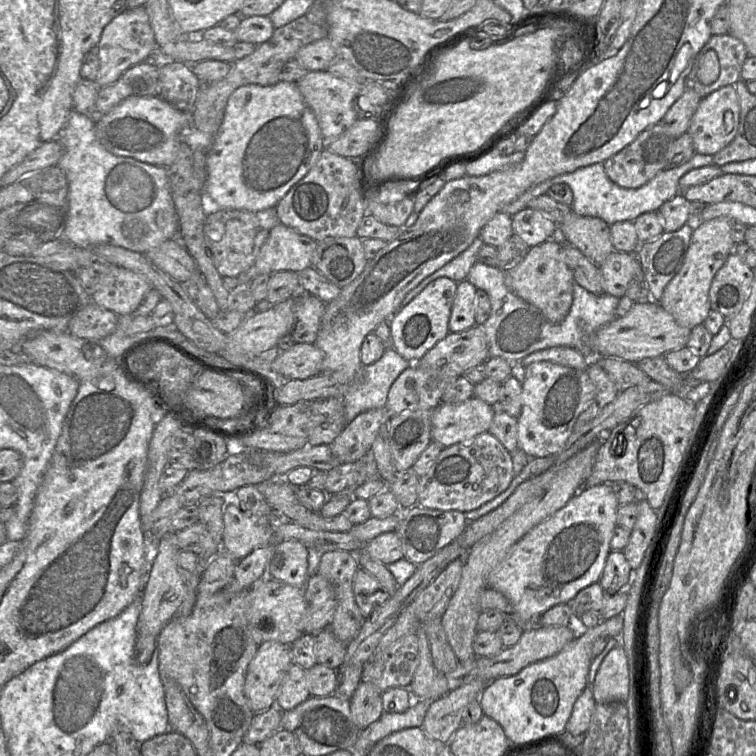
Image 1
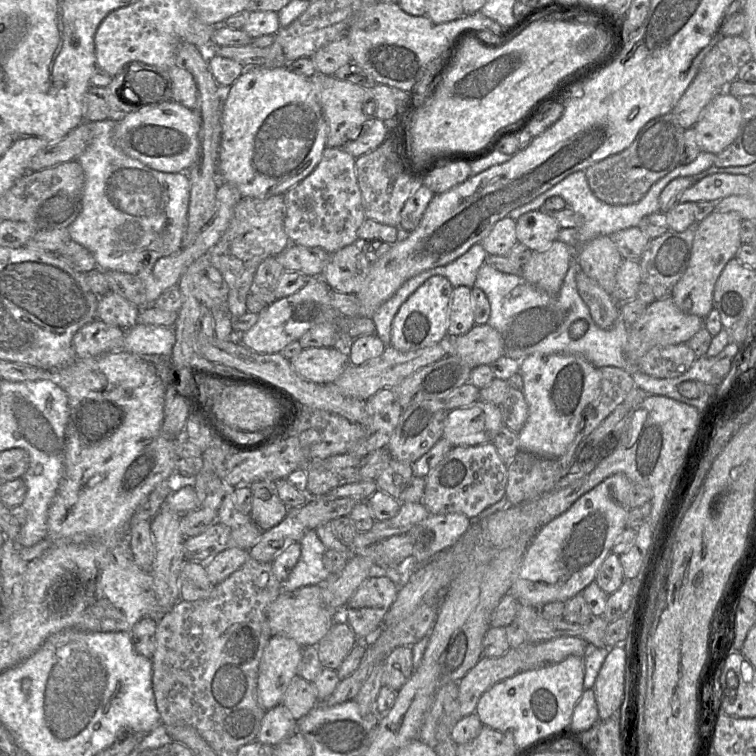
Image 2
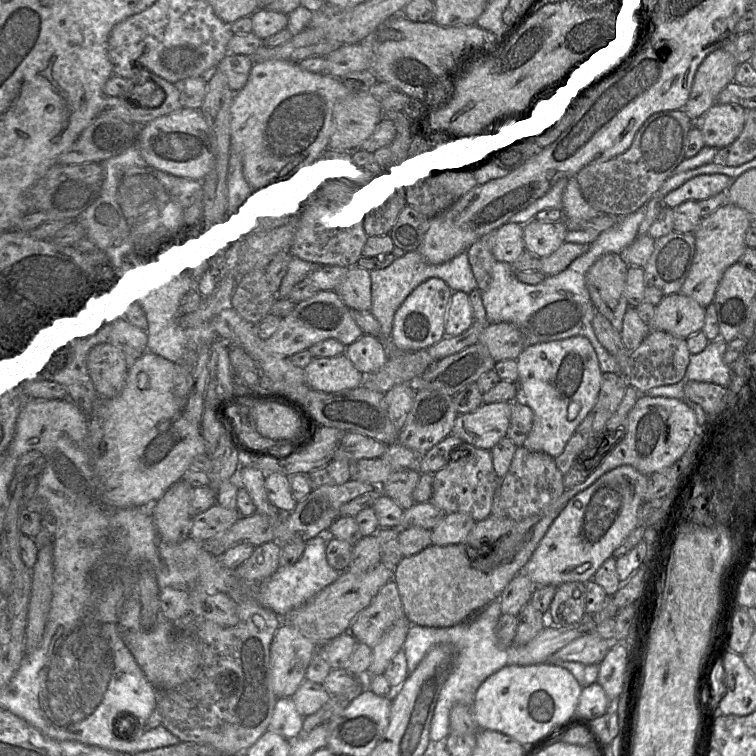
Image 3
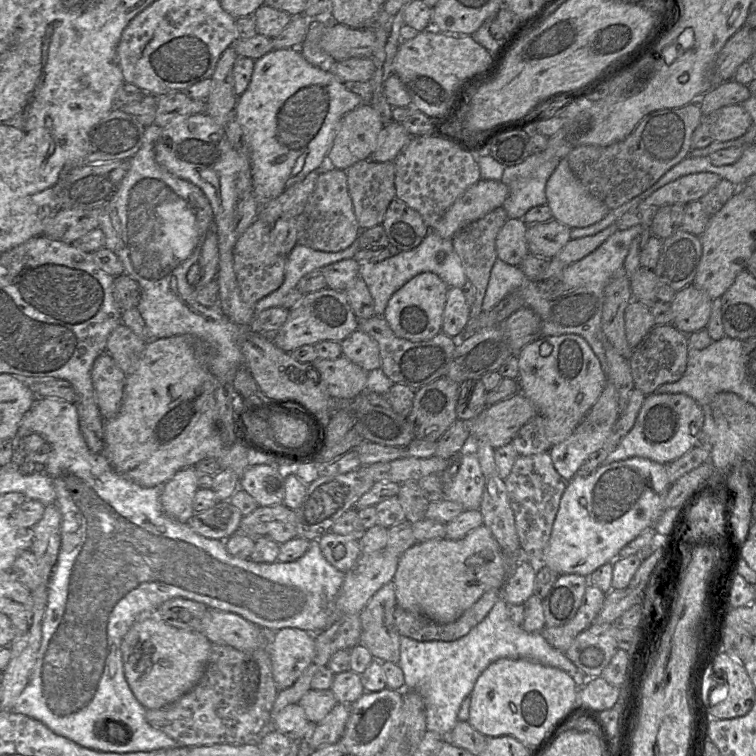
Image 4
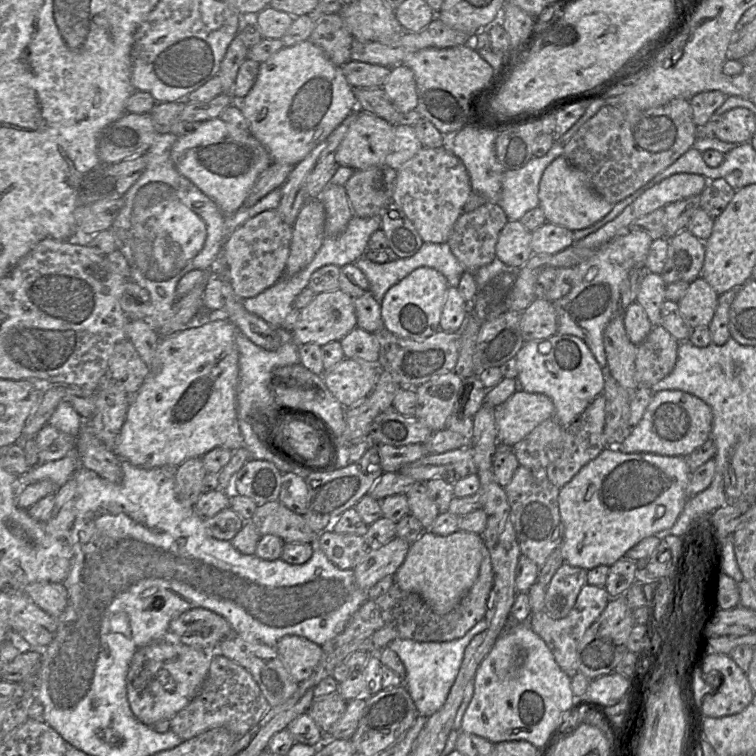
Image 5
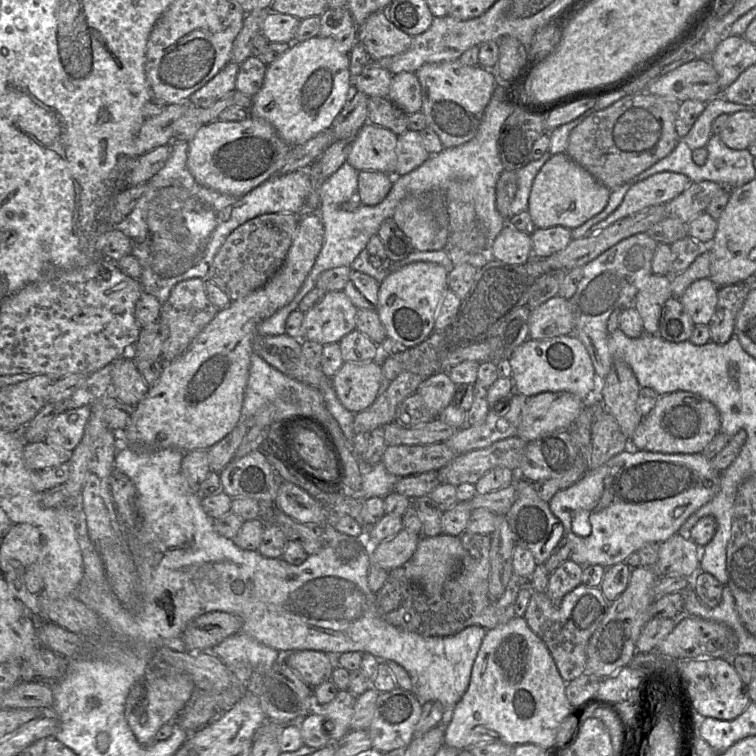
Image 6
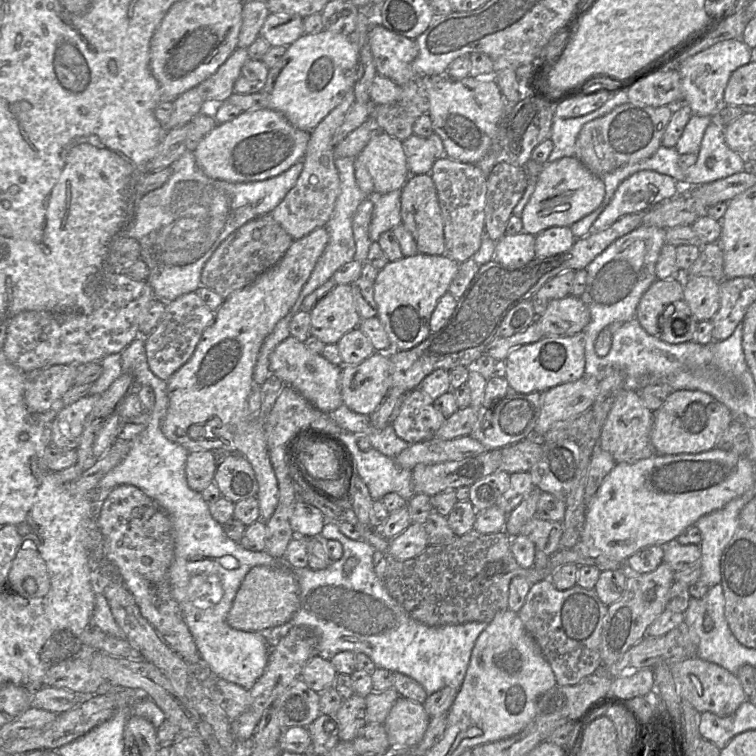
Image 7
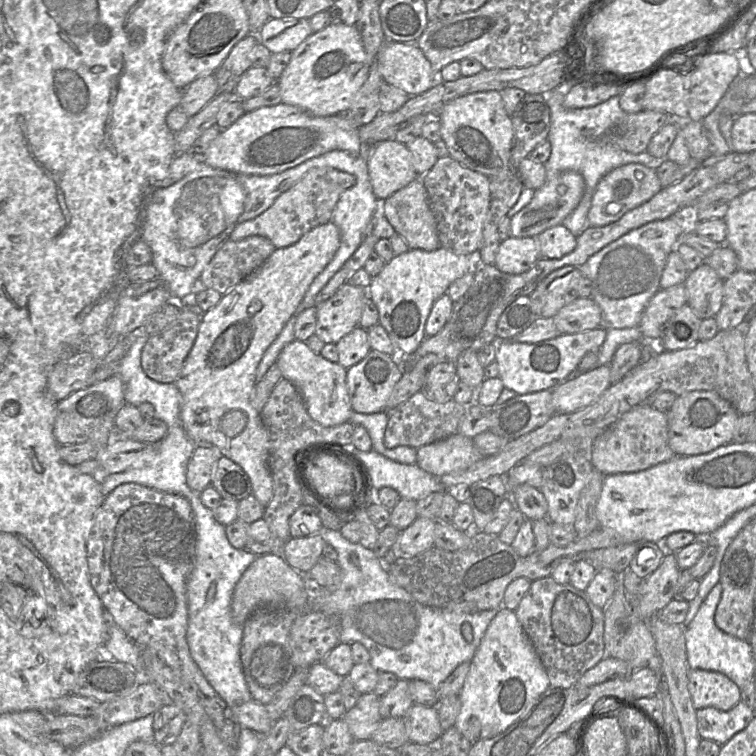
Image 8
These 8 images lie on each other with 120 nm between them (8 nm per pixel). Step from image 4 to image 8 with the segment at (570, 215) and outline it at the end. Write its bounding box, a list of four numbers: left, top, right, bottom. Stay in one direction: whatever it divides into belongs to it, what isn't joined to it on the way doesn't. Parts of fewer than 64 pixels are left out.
[511,170,585,237]

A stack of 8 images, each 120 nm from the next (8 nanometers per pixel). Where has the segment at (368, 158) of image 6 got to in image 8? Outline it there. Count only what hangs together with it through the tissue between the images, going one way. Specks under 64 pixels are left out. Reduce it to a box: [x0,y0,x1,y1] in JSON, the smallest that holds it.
[368,139,419,203]

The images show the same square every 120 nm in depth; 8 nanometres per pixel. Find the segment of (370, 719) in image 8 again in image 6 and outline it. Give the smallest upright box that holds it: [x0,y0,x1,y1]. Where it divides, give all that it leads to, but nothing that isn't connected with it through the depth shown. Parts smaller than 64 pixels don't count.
[315,690,356,741]

